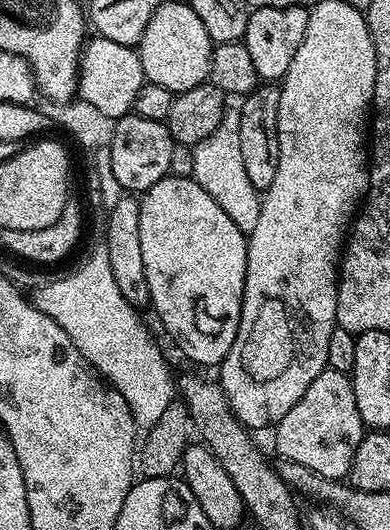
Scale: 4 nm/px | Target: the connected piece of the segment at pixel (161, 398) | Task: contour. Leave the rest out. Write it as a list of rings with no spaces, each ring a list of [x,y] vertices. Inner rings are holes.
[[[98,240],[82,264],[64,278],[54,280],[35,290],[31,302],[45,315],[54,320],[67,332],[78,351],[87,363],[114,389],[116,389],[132,412],[135,427],[142,432],[149,431],[160,420],[162,413],[176,396],[176,378],[173,378],[168,362],[158,346],[153,333],[139,316],[137,309],[124,300],[120,288],[112,275],[109,263],[108,246],[104,240]]]

